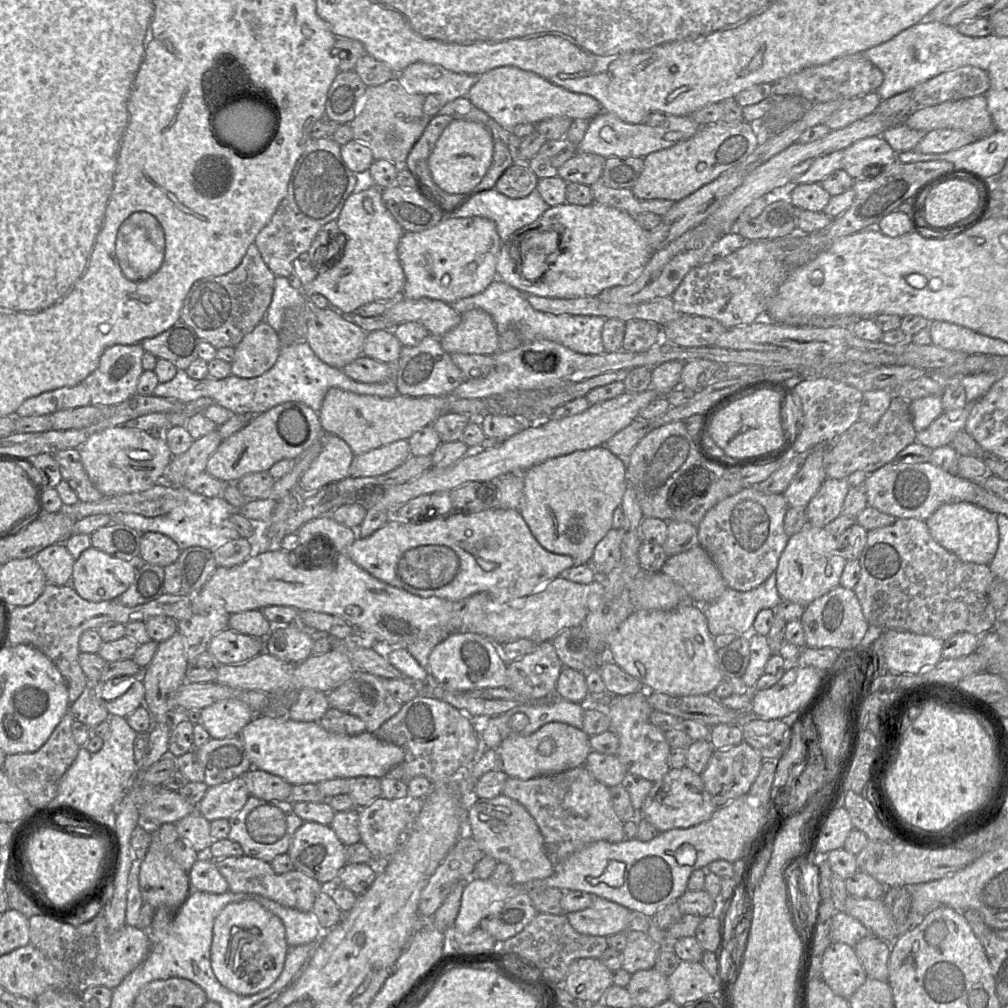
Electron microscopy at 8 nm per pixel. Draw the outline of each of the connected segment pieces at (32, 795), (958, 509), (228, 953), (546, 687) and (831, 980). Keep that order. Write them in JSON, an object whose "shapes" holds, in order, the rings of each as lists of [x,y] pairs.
{"shapes":[[[[67,712],[47,742],[36,752],[18,753],[6,756],[2,767],[10,781],[26,796],[30,807],[49,805],[58,793],[61,777],[76,759],[80,746],[72,734],[74,718]]],[[[952,502],[941,505],[925,523],[932,538],[964,562],[986,564],[994,558],[999,531],[997,514],[969,502]]],[[[254,900],[229,903],[214,920],[211,967],[223,987],[251,996],[267,989],[279,977],[288,947],[285,927],[275,914]]],[[[551,641],[537,644],[536,649],[507,663],[508,687],[529,701],[546,701],[555,695],[555,685],[563,668]]],[[[833,942],[822,955],[821,977],[834,993],[848,999],[865,982],[867,974],[854,947]]]]}

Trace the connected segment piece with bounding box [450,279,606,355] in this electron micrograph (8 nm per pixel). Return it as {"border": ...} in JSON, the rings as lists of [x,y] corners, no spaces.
{"border":[[[496,279],[483,292],[459,299],[450,305],[459,315],[476,308],[486,311],[495,322],[498,335],[504,333],[509,328],[516,328],[522,335],[524,343],[535,339],[546,339],[585,355],[605,353],[602,343],[602,329],[605,318],[572,314],[555,315],[540,312],[531,306],[526,295],[529,294],[519,291],[500,279]]]}

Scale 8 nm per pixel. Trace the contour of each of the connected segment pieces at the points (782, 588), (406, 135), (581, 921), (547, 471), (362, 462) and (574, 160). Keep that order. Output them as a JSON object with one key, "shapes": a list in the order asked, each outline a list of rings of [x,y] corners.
{"shapes":[[[[806,524],[801,531],[789,537],[780,556],[776,587],[782,600],[804,607],[838,585],[847,560],[837,551],[837,539],[824,528]]],[[[397,76],[383,84],[368,86],[361,107],[350,124],[353,139],[367,145],[375,160],[388,160],[403,166],[429,119],[423,112],[425,95],[407,91]]],[[[597,896],[588,908],[566,916],[574,930],[591,936],[608,937],[637,925],[633,911]]],[[[605,445],[550,458],[523,473],[523,497],[518,511],[533,537],[547,551],[570,556],[575,564],[589,564],[596,545],[612,529],[614,510],[626,490],[626,459],[614,455]]],[[[399,440],[364,454],[354,455],[348,477],[363,478],[386,474],[410,457],[407,440]]],[[[576,152],[558,169],[558,177],[567,183],[591,186],[600,180],[606,158],[592,153]]]]}

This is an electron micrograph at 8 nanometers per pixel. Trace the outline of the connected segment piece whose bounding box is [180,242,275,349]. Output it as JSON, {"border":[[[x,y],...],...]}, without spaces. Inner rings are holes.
{"border":[[[254,244],[248,247],[241,263],[231,272],[196,281],[189,290],[180,320],[192,328],[200,340],[216,349],[236,347],[243,337],[263,322],[271,303],[275,275],[270,271]]]}

